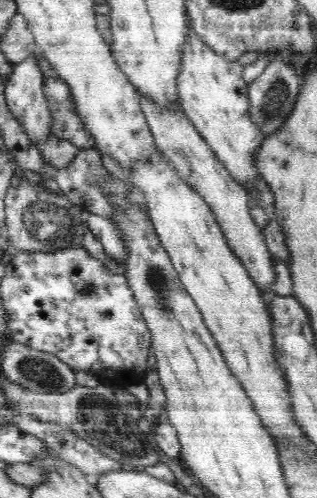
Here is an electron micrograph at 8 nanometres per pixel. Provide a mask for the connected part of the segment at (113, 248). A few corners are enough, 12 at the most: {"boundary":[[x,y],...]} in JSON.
{"boundary":[[89,213],[86,226],[104,252],[125,261],[119,230],[108,216]]}

